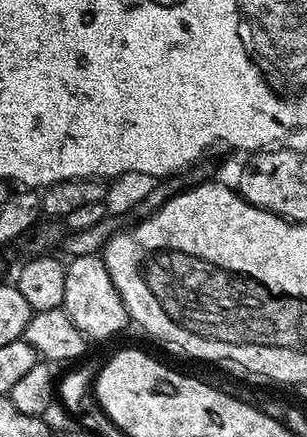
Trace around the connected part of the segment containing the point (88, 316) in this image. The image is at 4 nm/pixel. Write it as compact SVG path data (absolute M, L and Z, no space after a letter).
M99 255L77 256L67 265L64 273L64 313L74 322L74 326L89 341L108 340L116 336L124 327L129 327L130 317L120 297L108 268Z

